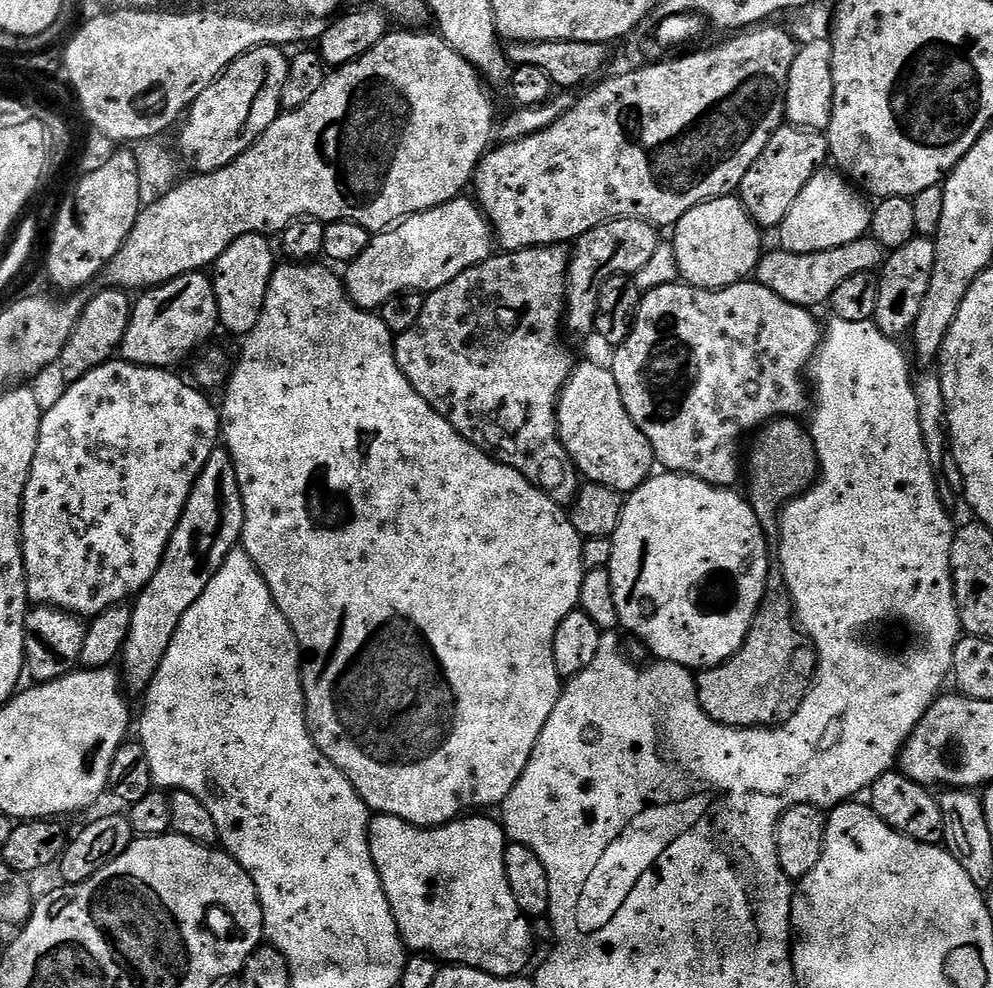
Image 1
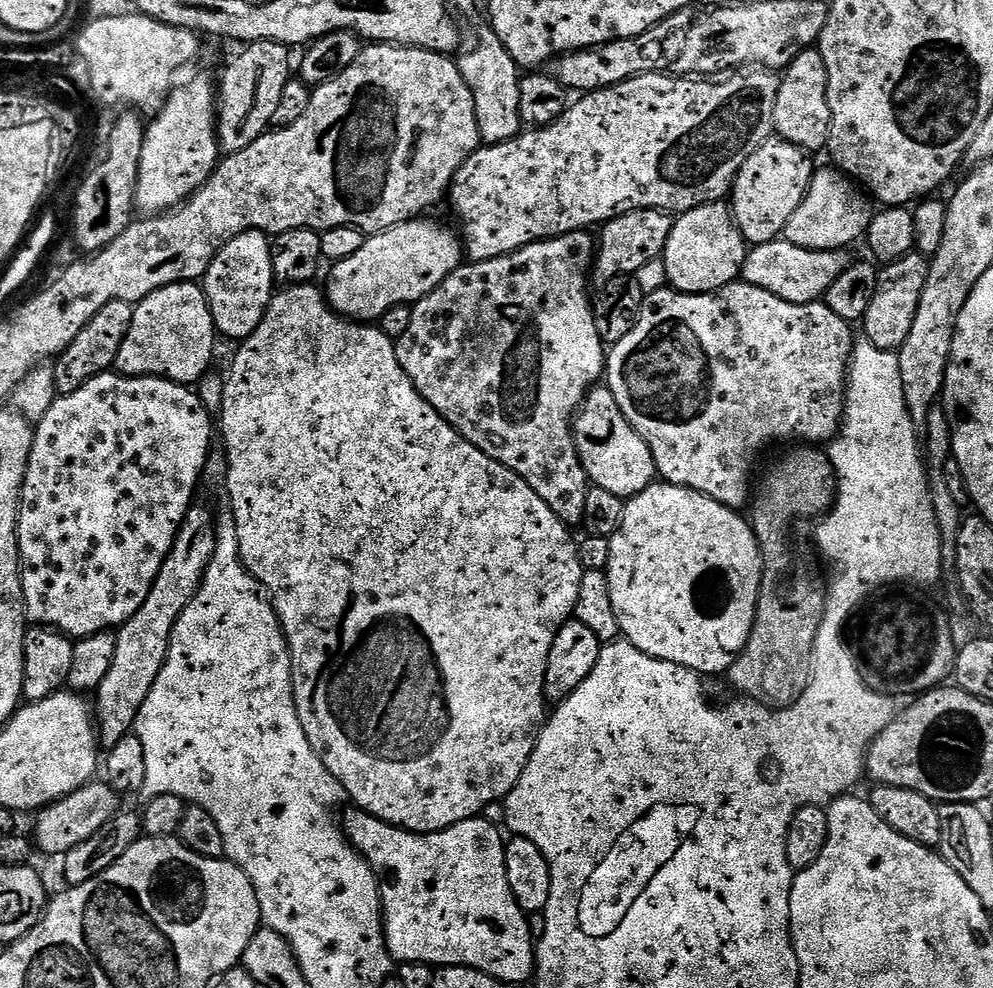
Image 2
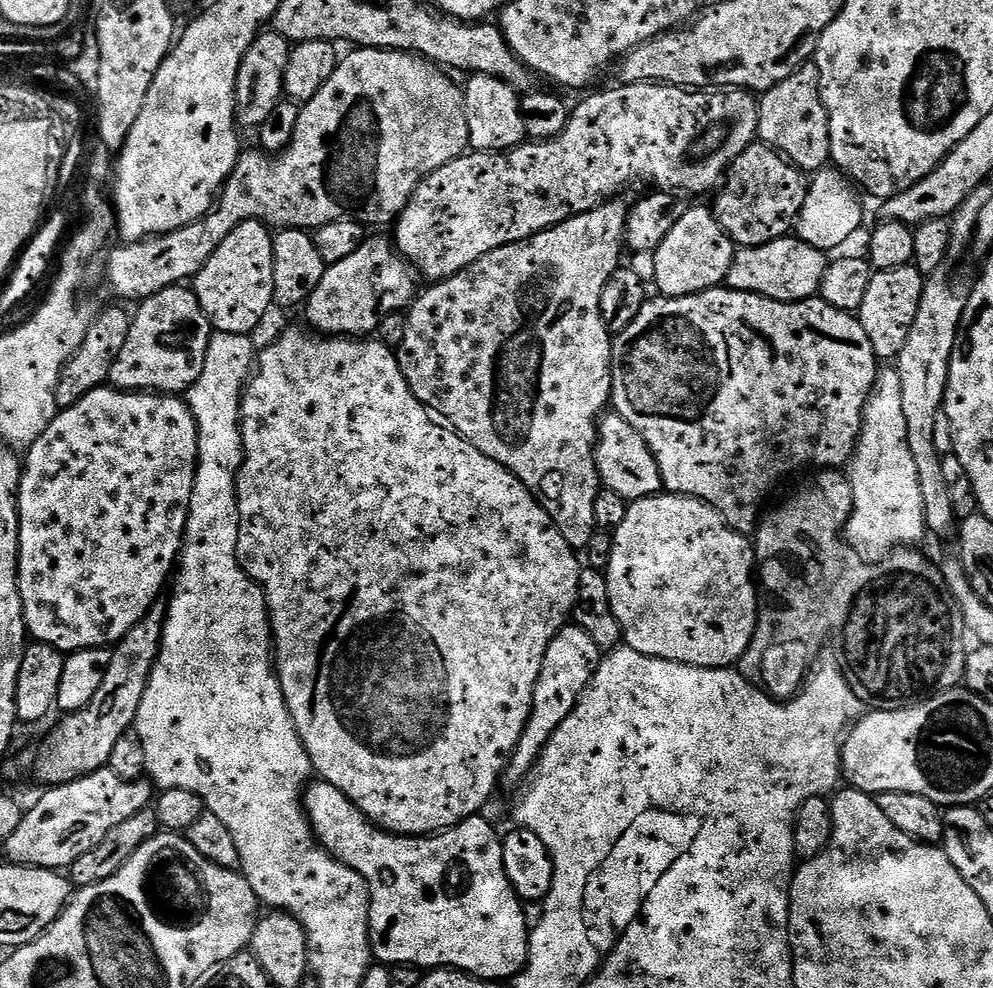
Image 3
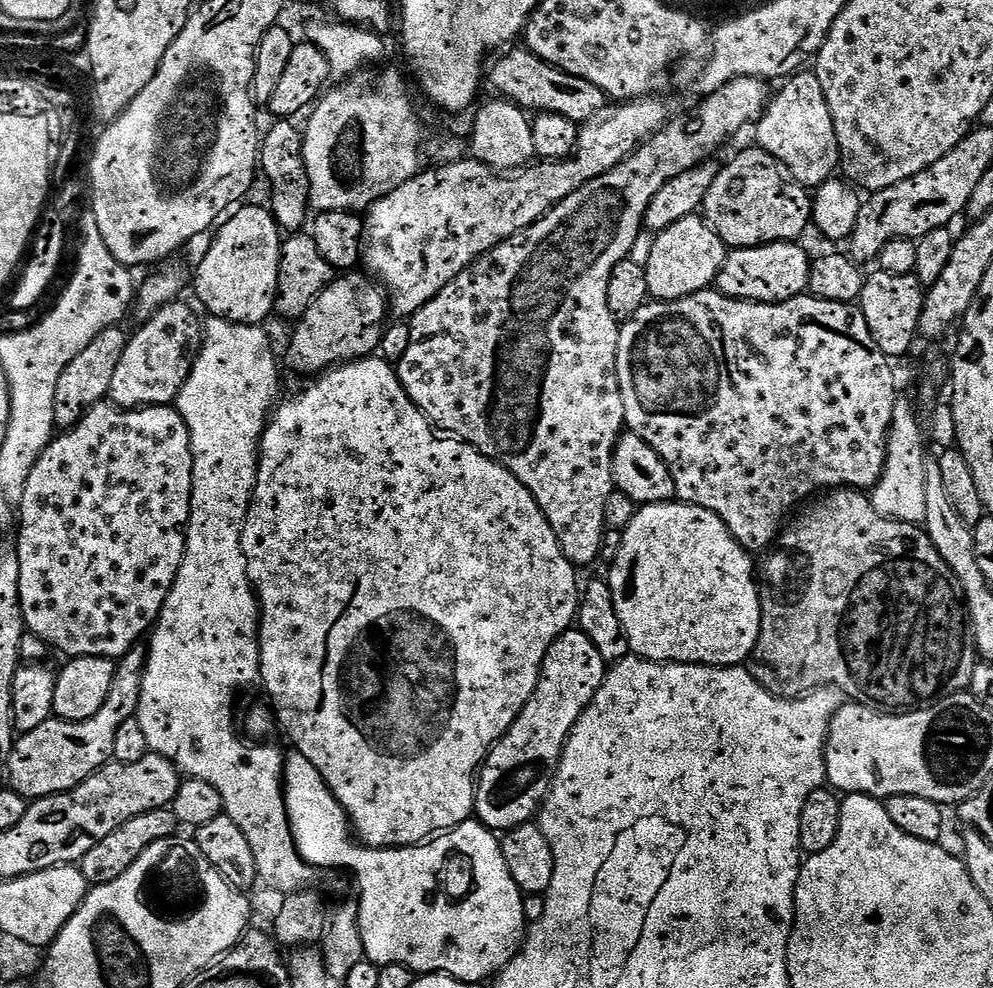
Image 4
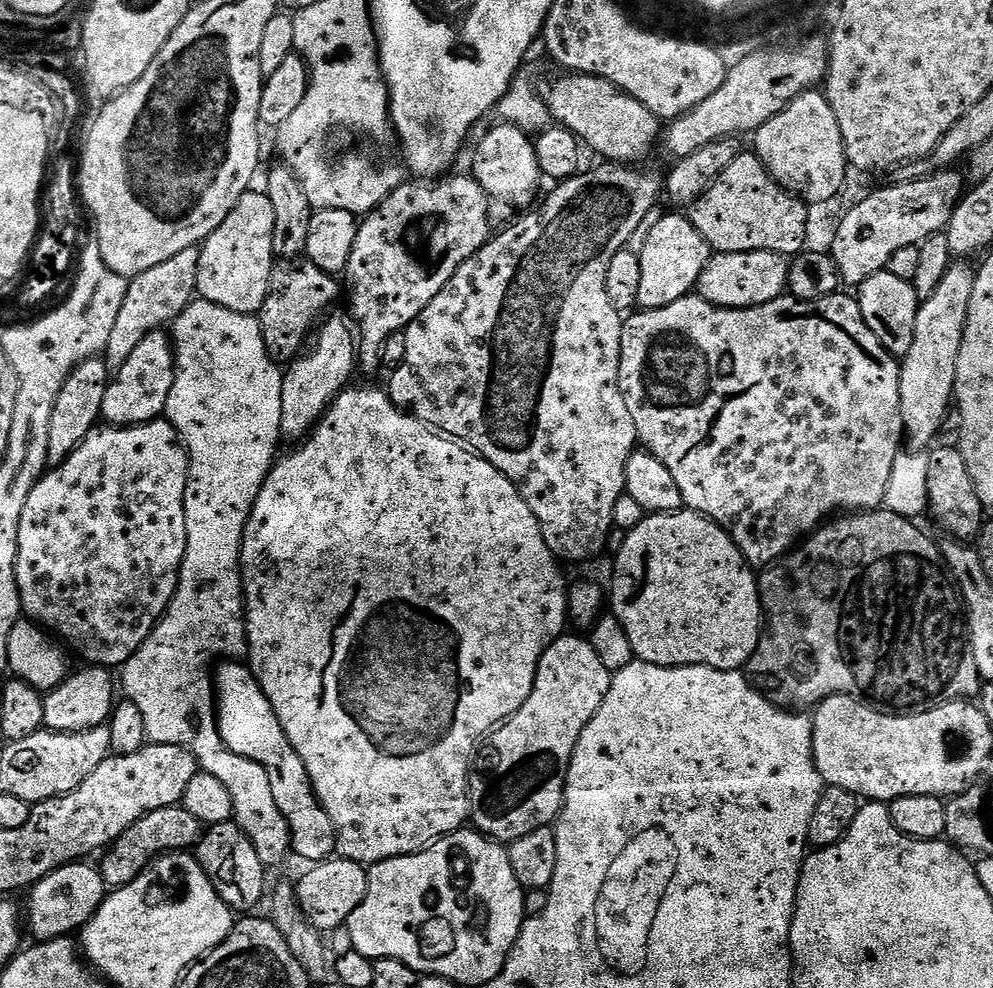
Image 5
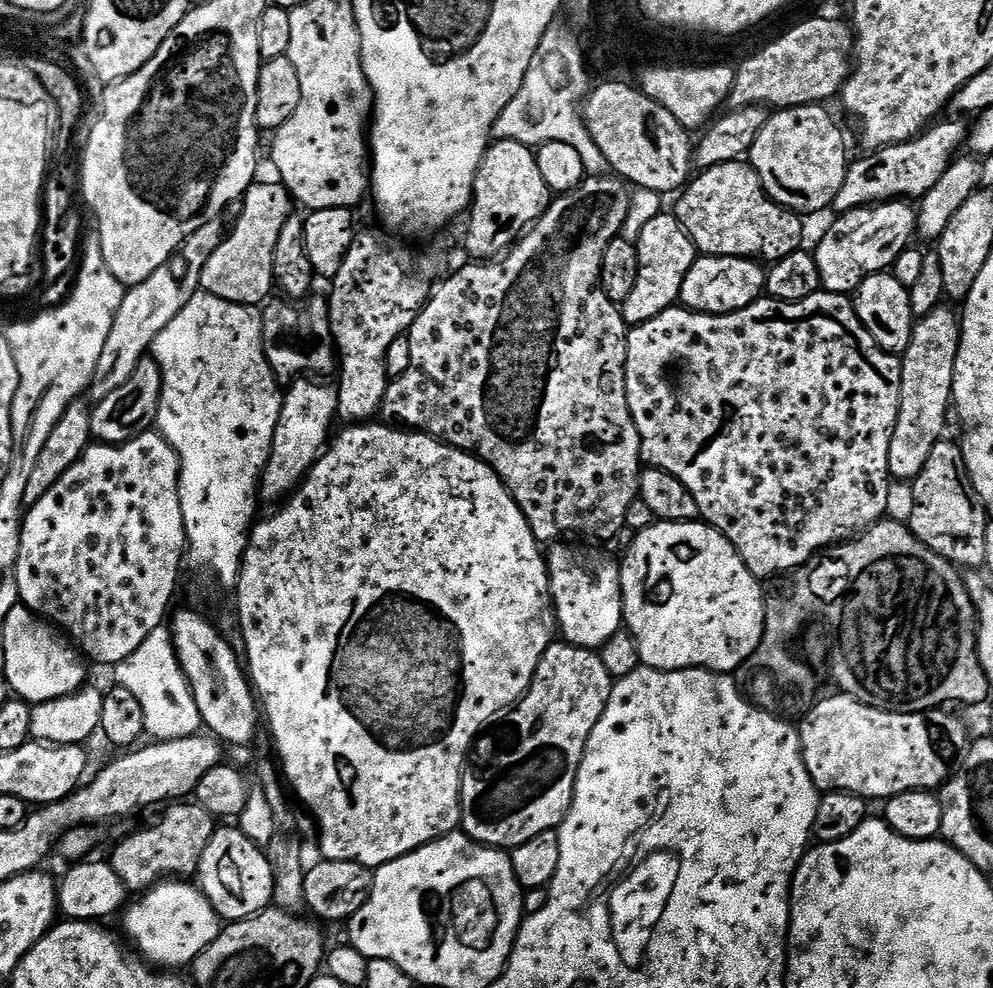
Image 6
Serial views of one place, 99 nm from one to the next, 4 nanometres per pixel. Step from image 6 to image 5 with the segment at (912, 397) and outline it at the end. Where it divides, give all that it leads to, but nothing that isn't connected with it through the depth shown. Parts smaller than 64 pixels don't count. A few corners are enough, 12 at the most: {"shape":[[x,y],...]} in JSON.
{"shape":[[951,264],[900,360],[903,439],[933,443],[954,404],[977,269]]}

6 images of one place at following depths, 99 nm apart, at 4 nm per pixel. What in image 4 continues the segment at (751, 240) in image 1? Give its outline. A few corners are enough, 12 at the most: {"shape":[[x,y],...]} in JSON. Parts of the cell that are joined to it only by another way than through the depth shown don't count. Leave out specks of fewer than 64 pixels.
{"shape":[[703,215],[655,233],[649,297],[711,289],[729,251]]}

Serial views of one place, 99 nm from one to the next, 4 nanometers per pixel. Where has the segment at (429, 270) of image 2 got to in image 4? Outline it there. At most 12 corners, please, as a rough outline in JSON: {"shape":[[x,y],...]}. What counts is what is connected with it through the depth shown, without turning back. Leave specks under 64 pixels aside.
{"shape":[[348,270],[295,321],[289,366],[312,378],[380,347],[389,315]]}

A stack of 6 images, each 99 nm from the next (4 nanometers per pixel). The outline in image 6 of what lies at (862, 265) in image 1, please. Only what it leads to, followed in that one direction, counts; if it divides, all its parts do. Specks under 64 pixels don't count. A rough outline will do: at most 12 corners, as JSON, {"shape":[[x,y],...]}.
{"shape":[[697,255],[679,303],[725,316],[766,292],[755,260]]}

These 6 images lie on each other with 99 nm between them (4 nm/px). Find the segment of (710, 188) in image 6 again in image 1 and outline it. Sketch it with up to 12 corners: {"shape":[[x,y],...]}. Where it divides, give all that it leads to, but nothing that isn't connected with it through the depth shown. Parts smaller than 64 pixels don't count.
{"shape":[[779,128],[738,189],[779,229],[829,160],[824,132]]}

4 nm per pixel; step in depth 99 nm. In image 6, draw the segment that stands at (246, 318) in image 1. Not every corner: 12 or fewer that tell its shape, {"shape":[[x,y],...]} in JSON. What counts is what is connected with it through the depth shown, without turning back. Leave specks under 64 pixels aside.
{"shape":[[253,182],[232,233],[209,254],[200,286],[226,302],[273,295],[278,234],[294,200]]}

